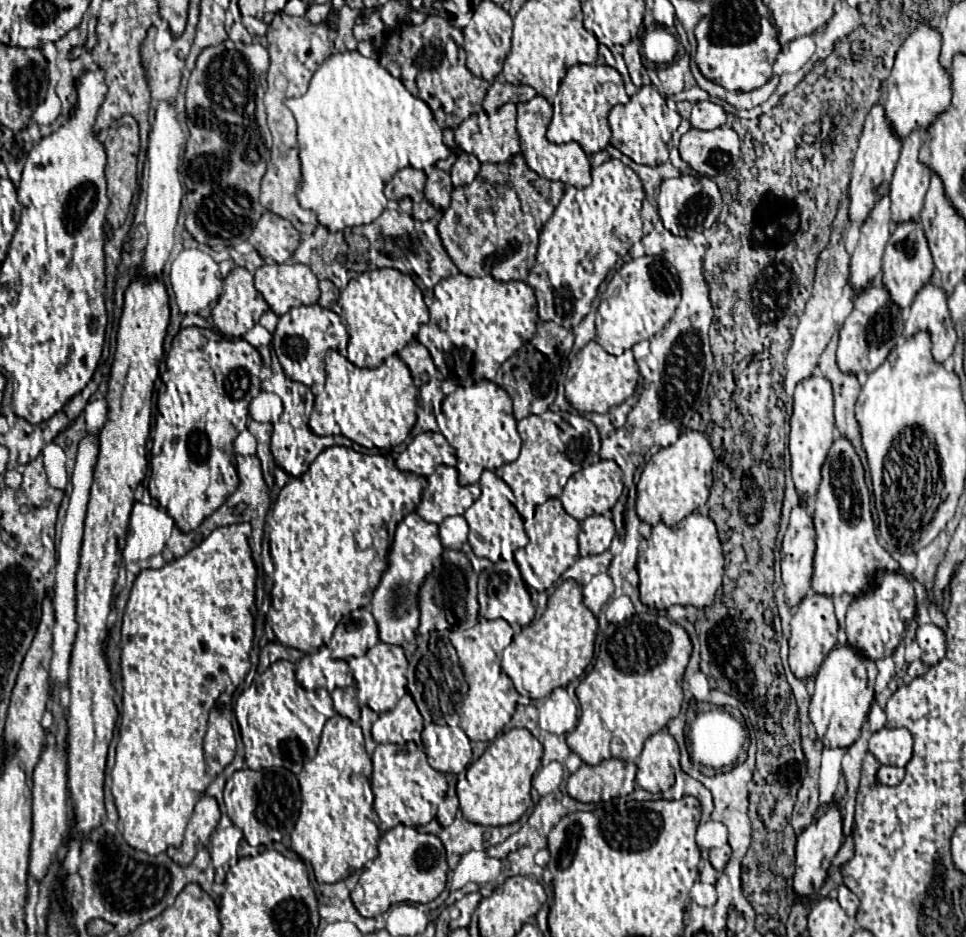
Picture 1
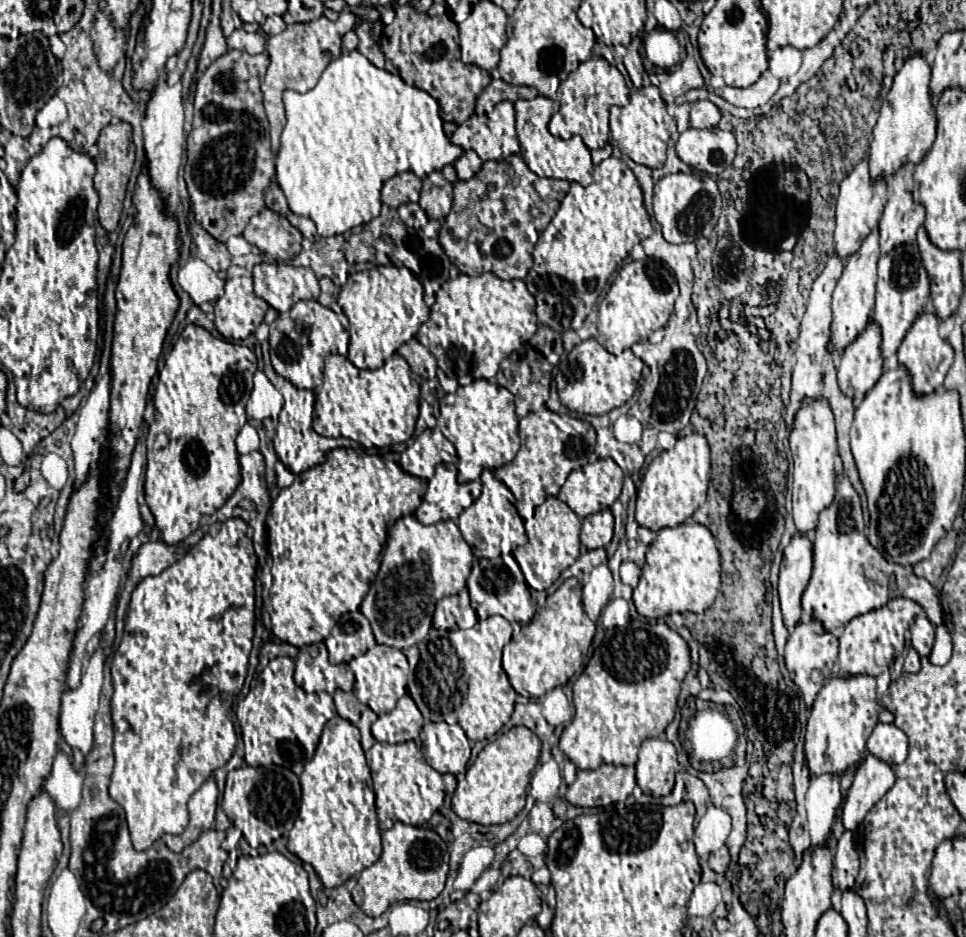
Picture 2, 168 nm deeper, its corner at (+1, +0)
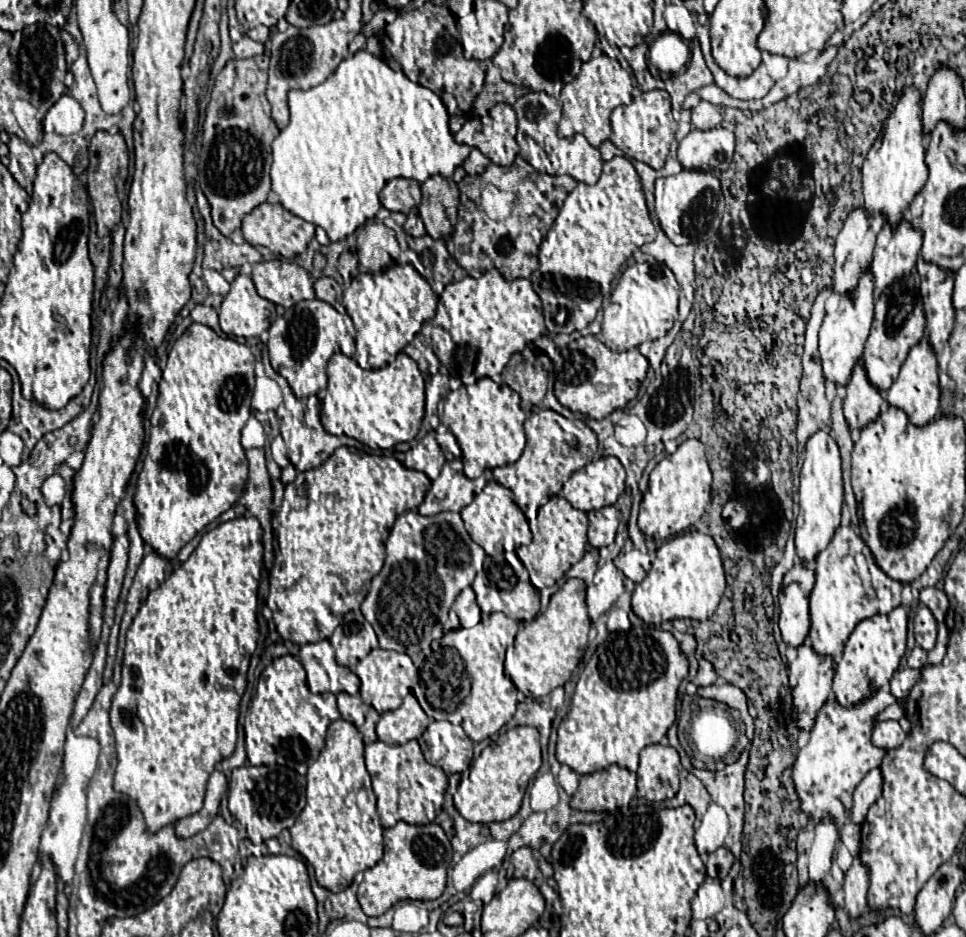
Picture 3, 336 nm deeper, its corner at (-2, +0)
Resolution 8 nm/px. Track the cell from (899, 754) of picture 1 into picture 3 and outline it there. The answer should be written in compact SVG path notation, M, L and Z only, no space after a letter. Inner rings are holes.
M883 721L883 723L877 723L873 729L873 745L881 747L885 751L901 747L905 737L907 735L897 721Z

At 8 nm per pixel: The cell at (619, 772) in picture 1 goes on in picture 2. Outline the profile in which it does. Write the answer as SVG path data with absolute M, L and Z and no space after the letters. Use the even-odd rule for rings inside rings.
M602 764L595 770L578 770L576 781L568 787L566 799L576 807L614 807L614 803L624 803L636 786L634 766Z

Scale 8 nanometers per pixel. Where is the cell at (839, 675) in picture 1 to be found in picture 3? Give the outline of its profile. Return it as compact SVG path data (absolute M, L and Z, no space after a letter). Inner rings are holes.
M877 689L873 695L869 695L869 699L863 699L853 707L843 707L835 701L835 697L831 697L817 713L811 739L803 749L799 749L797 761L793 765L793 781L803 811L813 823L817 823L823 815L829 815L837 823L841 841L853 857L859 853L861 837L861 827L851 823L849 815L853 791L871 769L881 765L885 751L871 745L871 731L875 727L875 717L895 701L897 699L883 689Z

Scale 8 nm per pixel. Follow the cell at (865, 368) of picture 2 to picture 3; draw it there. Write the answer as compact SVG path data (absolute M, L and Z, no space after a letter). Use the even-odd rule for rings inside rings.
M859 359L853 367L851 379L847 383L847 395L845 395L845 401L843 401L845 419L847 419L849 427L861 429L869 421L877 419L881 403L883 403L881 393L877 391L877 387L873 387L869 383L869 377L865 375L863 359Z

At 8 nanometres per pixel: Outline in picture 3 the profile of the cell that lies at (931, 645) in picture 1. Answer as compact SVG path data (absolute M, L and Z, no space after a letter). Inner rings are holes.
M921 605L913 623L915 623L915 641L925 651L931 651L935 647L935 639L937 639L937 623L935 623L933 613Z

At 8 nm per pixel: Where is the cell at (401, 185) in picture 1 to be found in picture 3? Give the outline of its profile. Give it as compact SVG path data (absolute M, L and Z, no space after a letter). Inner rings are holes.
M391 179L381 191L381 205L389 211L409 213L421 203L421 185L413 179Z

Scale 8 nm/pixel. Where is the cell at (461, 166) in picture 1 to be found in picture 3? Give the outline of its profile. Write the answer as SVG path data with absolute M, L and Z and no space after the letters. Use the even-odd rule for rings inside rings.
M471 149L469 157L463 163L463 169L469 175L481 175L481 171L485 171L485 167L489 165L489 159L479 151L479 149Z

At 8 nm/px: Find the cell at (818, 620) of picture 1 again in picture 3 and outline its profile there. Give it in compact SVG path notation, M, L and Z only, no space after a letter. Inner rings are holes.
M807 643L797 647L797 659L789 663L789 685L801 729L813 727L817 711L831 693L833 673L833 657L817 655Z

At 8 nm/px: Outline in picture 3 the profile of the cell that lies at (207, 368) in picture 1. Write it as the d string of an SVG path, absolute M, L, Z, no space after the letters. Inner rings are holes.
M191 323L191 327L175 341L175 345L169 353L167 367L165 367L165 371L162 371L161 381L159 381L157 405L155 405L153 415L151 415L151 435L149 435L147 457L145 457L145 463L143 463L143 471L139 473L137 491L135 491L135 507L137 507L137 513L139 513L139 533L141 533L145 543L149 543L159 555L163 555L167 559L177 557L181 547L185 543L189 543L205 525L209 525L213 519L217 519L229 507L233 507L233 503L241 497L241 493L245 489L247 461L245 461L245 451L239 443L239 437L241 437L241 429L245 427L247 419L251 417L251 395L253 395L253 387L255 387L253 367L255 367L255 357L249 351L247 345L241 345L241 343L229 339L229 337L219 337L213 329L209 329L207 325L201 325L201 323Z

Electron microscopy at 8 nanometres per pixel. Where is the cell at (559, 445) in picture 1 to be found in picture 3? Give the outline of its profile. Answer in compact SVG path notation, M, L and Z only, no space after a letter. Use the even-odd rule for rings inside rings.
M539 409L537 413L533 413L531 417L527 417L525 421L526 446L523 455L507 467L497 467L493 473L493 479L501 485L507 485L513 495L517 505L521 507L521 511L527 509L539 509L541 505L545 505L549 501L551 495L557 495L563 487L563 483L571 477L571 473L575 473L577 469L581 469L589 457L583 457L579 453L581 446L588 446L592 451L597 451L598 440L597 435L589 428L589 426L581 420L570 420L551 409ZM587 429L587 431L585 431ZM567 433L571 435L567 435ZM563 443L571 443L571 455L563 455L561 447ZM507 475L507 481L505 481Z

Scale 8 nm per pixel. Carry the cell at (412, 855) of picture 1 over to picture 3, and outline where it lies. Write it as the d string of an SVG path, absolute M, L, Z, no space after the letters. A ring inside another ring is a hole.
M397 823L395 827L385 829L383 843L385 843L383 859L375 867L365 871L363 883L359 885L359 891L357 891L357 899L365 915L379 917L391 905L405 899L431 901L441 897L453 851L447 835L437 823L429 823L429 825Z

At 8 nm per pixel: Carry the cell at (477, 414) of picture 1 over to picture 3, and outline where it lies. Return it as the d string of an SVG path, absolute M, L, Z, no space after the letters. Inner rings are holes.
M485 377L479 379L475 385L469 387L463 385L440 400L437 415L441 423L455 435L463 451L461 461L465 475L471 479L479 477L485 469L515 463L525 449L526 436L523 433L525 413L519 407L519 395L505 383L497 385L495 381Z

